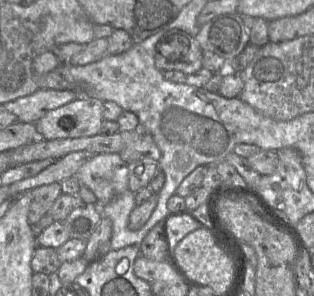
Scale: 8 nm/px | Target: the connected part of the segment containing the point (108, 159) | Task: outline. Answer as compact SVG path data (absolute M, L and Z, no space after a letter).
M118 153L93 154L75 177L96 196L98 206L104 206L117 195L129 190L128 164Z

